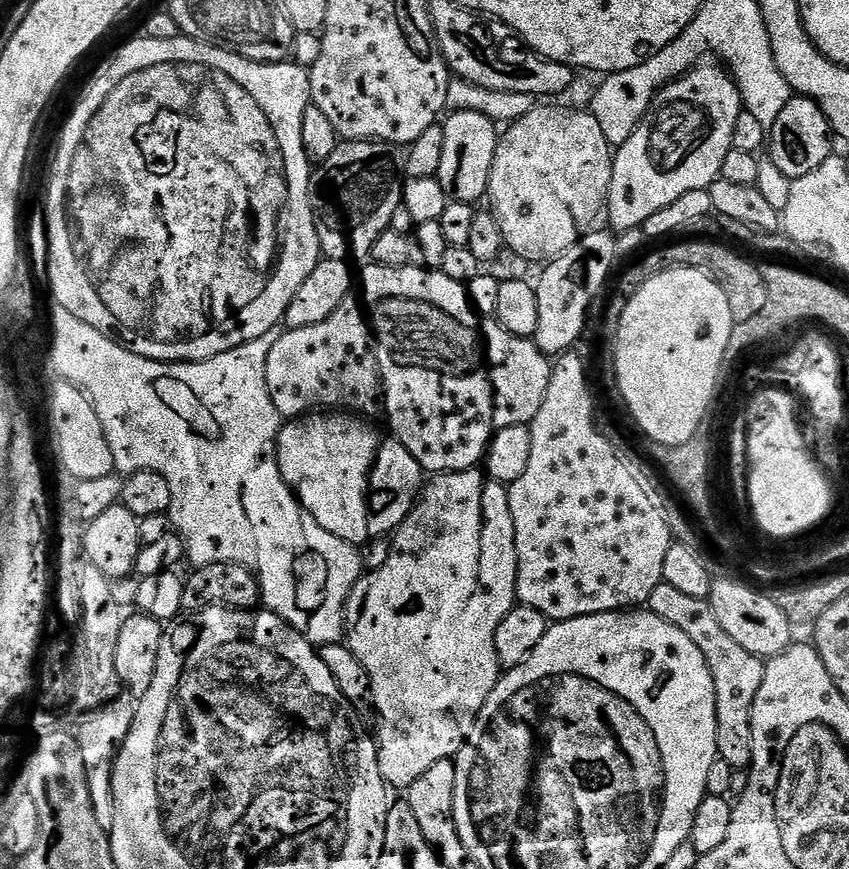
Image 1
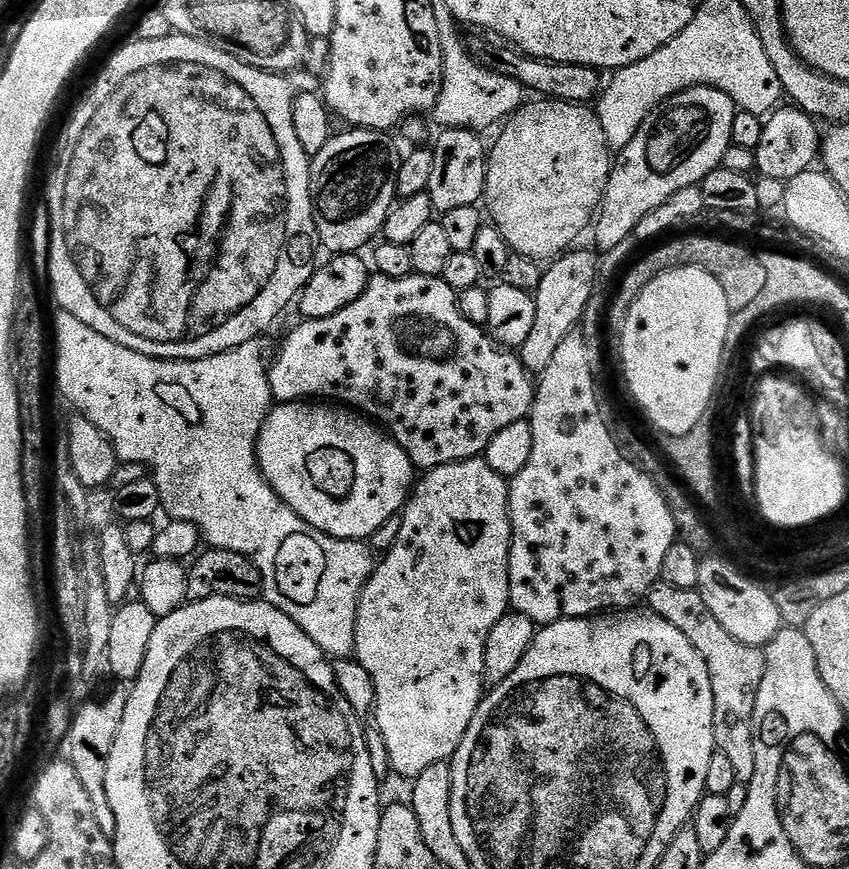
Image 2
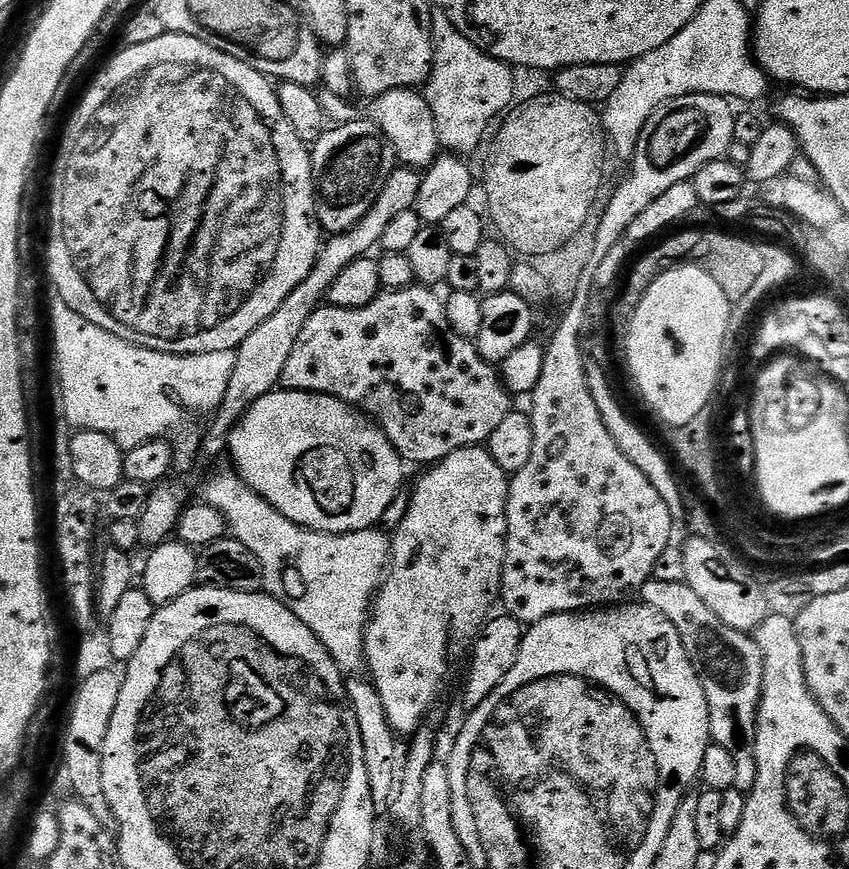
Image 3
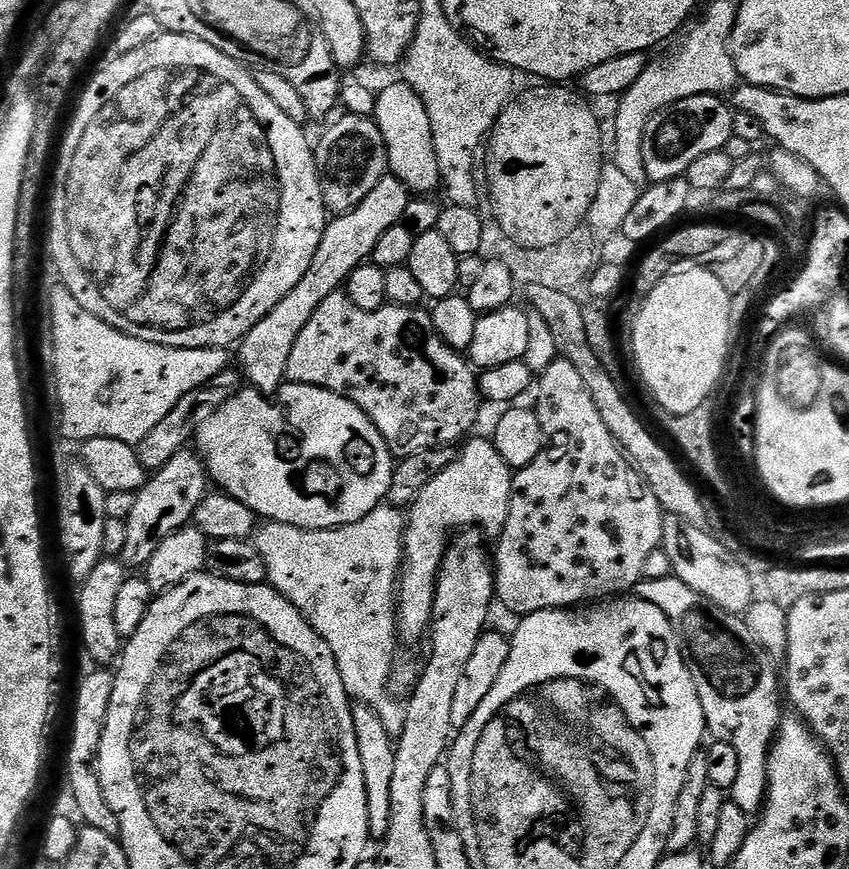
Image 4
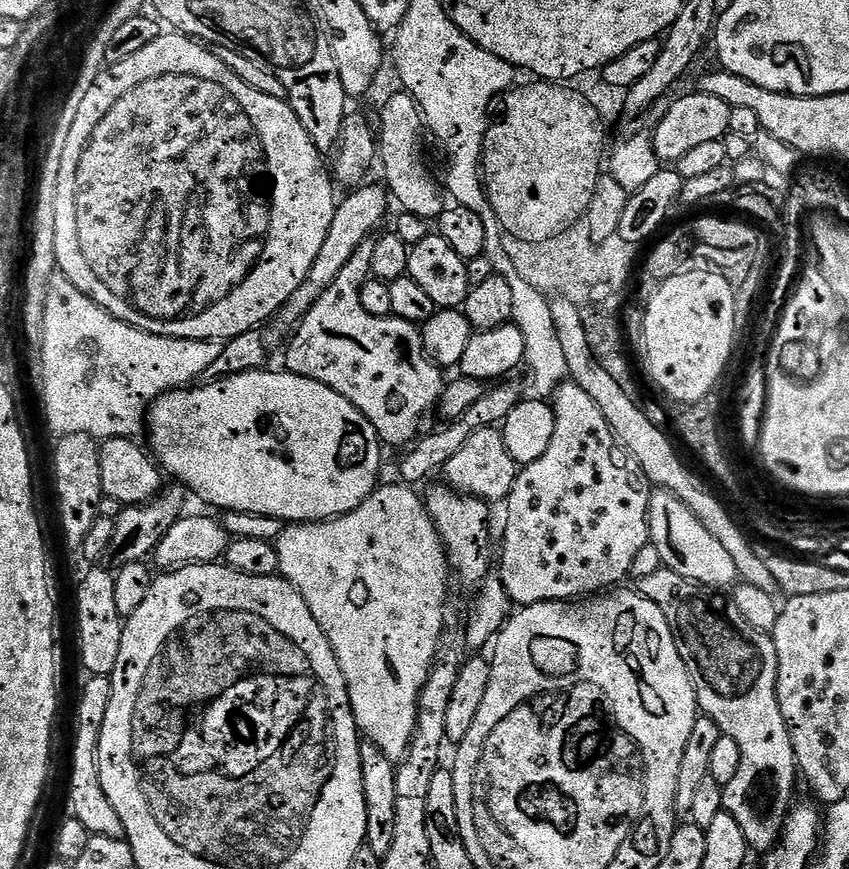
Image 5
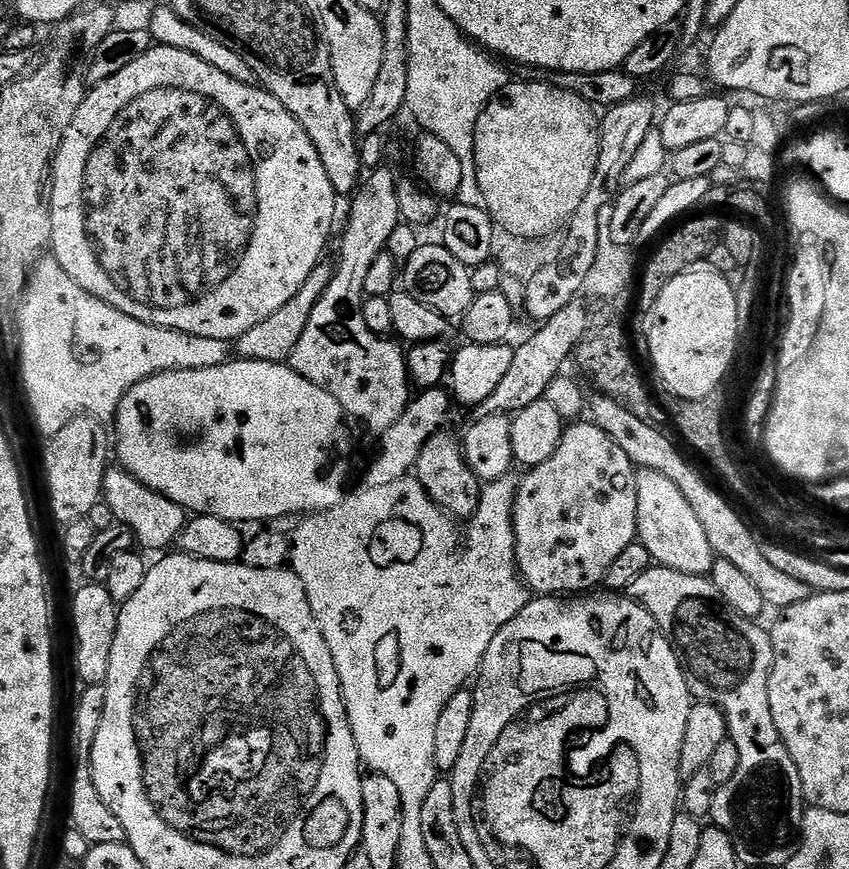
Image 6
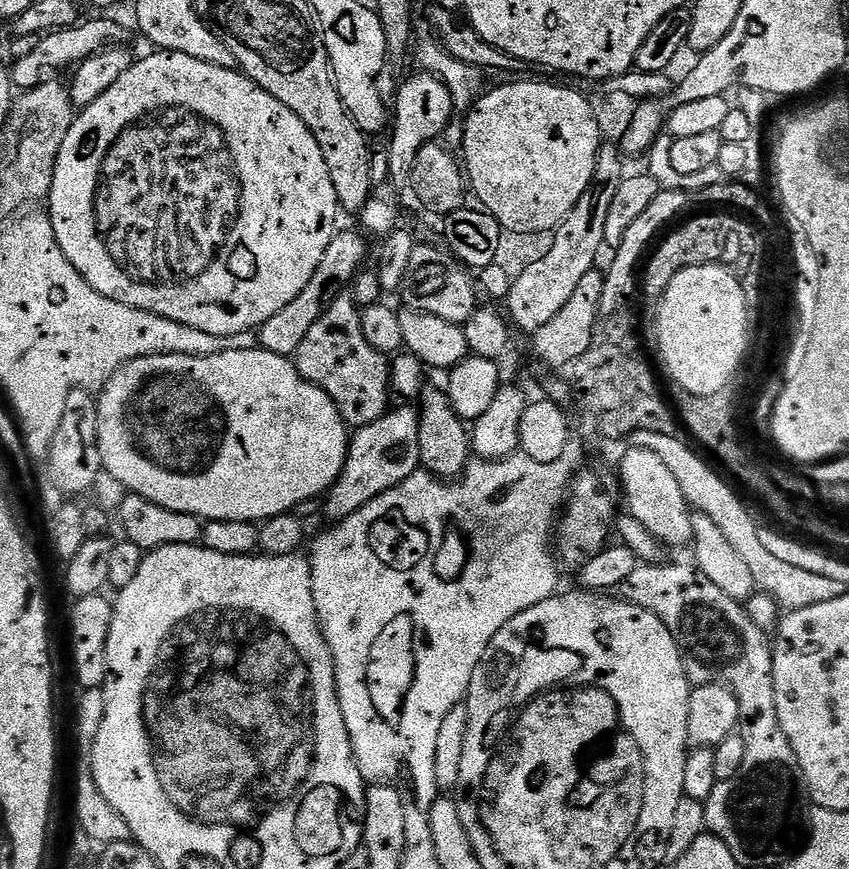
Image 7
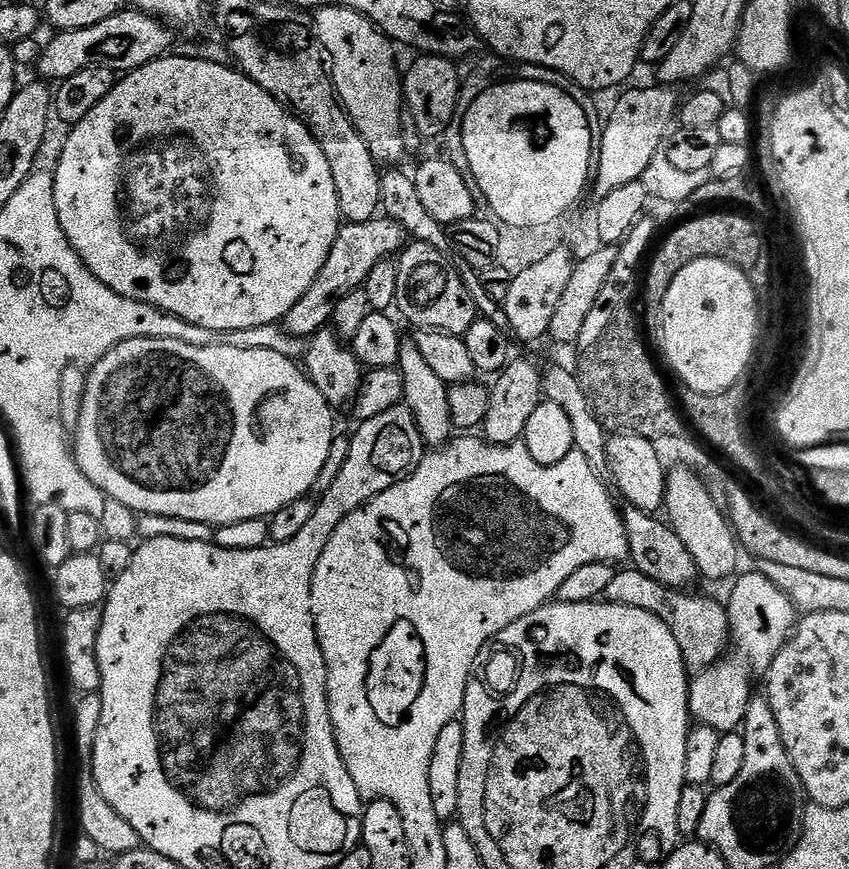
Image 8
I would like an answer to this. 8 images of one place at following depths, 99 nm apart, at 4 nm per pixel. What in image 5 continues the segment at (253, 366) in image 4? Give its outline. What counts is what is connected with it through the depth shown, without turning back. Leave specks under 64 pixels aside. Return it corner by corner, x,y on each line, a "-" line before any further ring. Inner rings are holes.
365,183
359,188
353,188
347,193
348,197
341,199
334,210
334,222
330,222
330,231
326,233
326,242
322,242
322,250
318,250
318,258
314,258
314,266
310,266
310,274
290,294
290,298
283,304
278,313
278,320
284,324
299,325
305,314
318,302
318,298
338,278
342,271
342,266
354,258
358,246
369,243
370,237
377,231
376,227
384,220
384,215
388,212
390,205
390,195
387,187
383,183

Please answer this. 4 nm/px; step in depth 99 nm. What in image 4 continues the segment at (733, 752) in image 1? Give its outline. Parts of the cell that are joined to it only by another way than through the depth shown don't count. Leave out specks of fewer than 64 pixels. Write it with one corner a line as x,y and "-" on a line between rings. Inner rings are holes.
675,574
666,578
643,579
636,585
634,592
639,599
648,600
666,614
680,643
690,678
694,678
694,686
702,702
707,735
713,741
724,740
734,746
738,754
738,779
730,790
731,803
740,807
750,818
755,817
768,799
768,754
772,751
772,741
776,739
782,719
782,676
776,673
777,661
766,650
762,650
762,646
758,646
743,615
722,610
722,606
710,602
710,598
686,586
686,582
682,582

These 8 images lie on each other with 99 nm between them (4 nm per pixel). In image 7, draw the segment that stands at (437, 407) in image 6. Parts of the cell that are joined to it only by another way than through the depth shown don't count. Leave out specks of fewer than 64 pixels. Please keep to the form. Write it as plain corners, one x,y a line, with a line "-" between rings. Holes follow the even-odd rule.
412,406
396,407
385,412
382,418
378,418
370,426
355,429
348,445
348,456
344,459
344,469
340,471
340,476
326,493
329,521
345,520
350,514
354,514
359,508
366,506
386,490
401,487
404,480
410,478
421,467
420,451
418,450
419,411

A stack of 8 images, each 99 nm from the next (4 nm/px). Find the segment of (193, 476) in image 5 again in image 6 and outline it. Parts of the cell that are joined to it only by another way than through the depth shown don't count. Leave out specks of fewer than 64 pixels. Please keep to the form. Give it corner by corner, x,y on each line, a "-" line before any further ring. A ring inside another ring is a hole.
229,359
227,364
210,366
209,368
191,368
190,370
174,370
159,372
142,382
138,382
124,396
120,408
114,417
114,456
119,467
125,468
130,474
148,488
178,502
189,513
201,516
217,516
223,520
241,522
240,520
264,520
270,522
274,518
282,518
286,514
311,514
325,512
339,504
346,495
344,487
348,484
348,471
352,468
352,436
348,433
349,421
344,415
342,406
326,390
314,386
306,378
298,375
287,363
275,364
261,360

